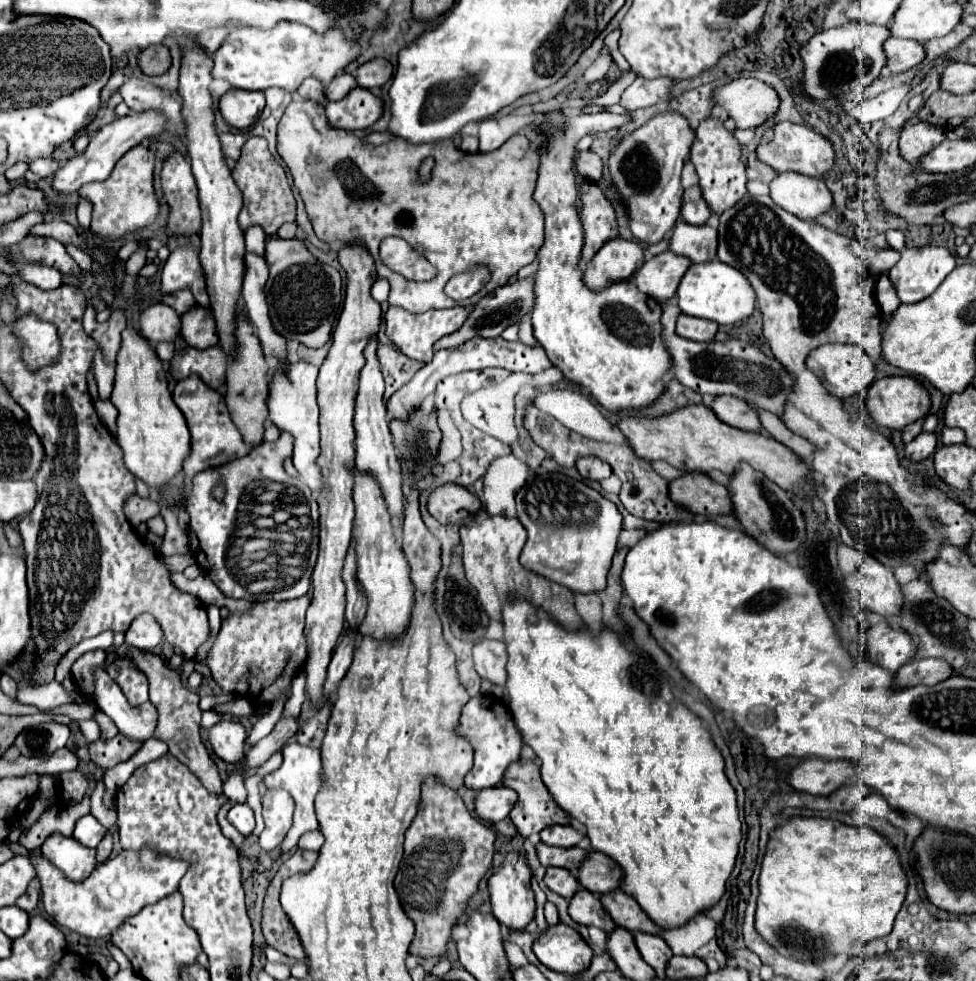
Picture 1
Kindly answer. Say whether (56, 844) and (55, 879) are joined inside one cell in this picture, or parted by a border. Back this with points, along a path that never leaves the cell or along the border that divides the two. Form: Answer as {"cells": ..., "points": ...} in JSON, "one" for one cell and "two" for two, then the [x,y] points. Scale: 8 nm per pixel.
{"cells":"two","points":[[42,854],[57,869],[60,869],[69,881],[75,883],[85,881],[95,870],[96,865]]}

